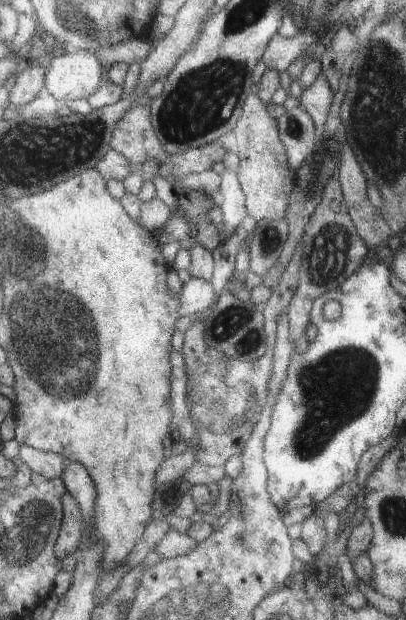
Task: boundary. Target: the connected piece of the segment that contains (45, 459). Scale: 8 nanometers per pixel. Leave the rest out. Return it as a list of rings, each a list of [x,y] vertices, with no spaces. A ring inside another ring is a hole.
[[[20,446],[16,460],[18,460],[18,464],[26,464],[32,472],[36,472],[48,480],[58,478],[64,472],[64,458],[54,452],[42,452],[42,450],[36,450],[30,446]]]

